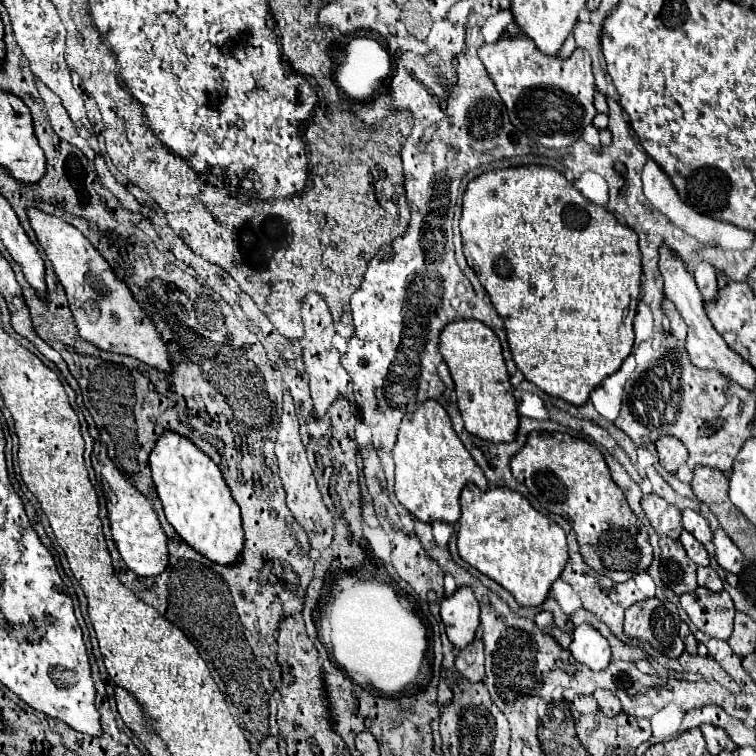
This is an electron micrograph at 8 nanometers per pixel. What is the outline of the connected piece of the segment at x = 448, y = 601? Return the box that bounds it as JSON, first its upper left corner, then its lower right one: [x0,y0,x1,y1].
[441,588,479,648]

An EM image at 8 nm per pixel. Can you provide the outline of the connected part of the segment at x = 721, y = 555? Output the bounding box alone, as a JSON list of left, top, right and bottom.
[713,528,743,574]

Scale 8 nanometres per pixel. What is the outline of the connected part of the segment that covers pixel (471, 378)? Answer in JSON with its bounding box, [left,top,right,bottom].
[439,318,519,442]

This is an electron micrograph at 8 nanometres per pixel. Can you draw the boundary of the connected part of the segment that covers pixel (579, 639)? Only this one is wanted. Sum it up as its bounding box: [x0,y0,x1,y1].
[569,624,611,672]

